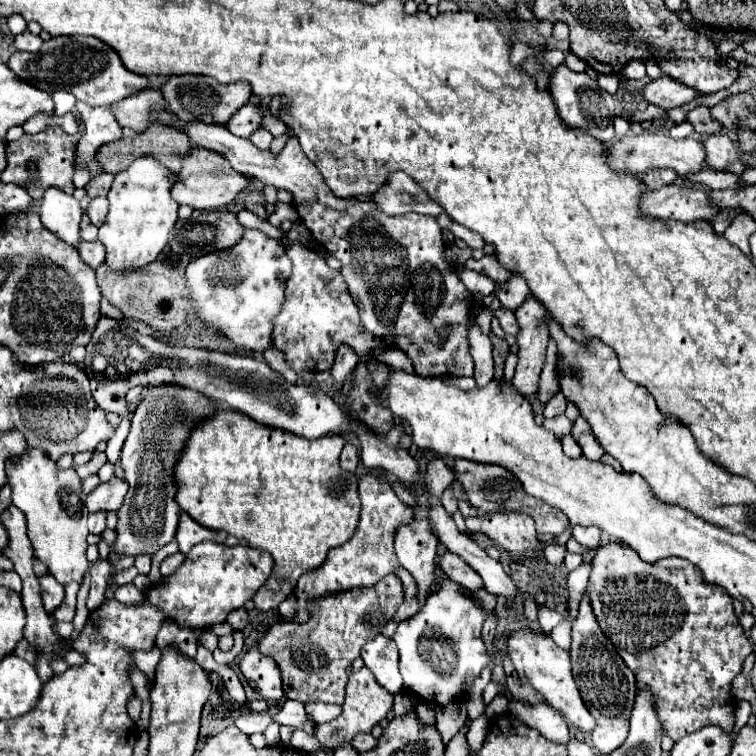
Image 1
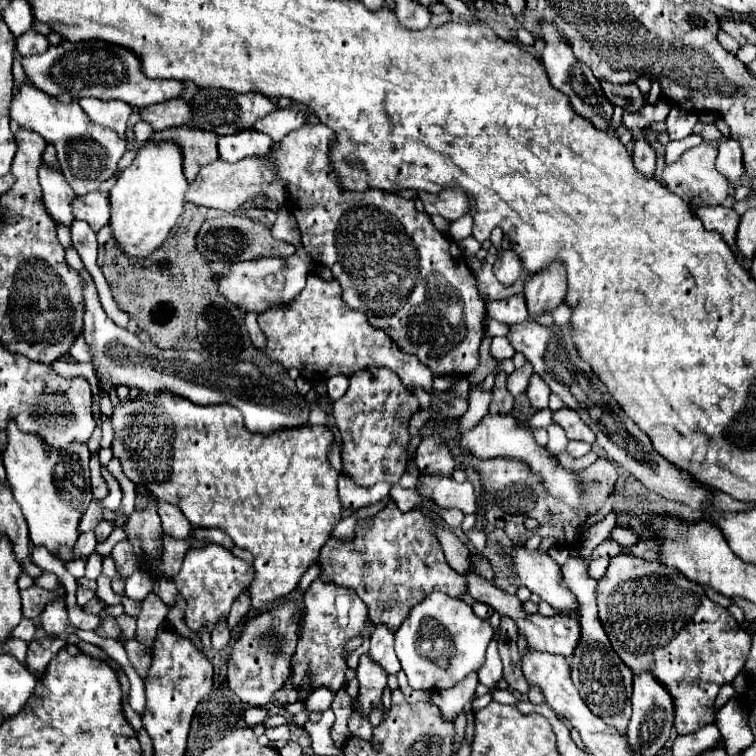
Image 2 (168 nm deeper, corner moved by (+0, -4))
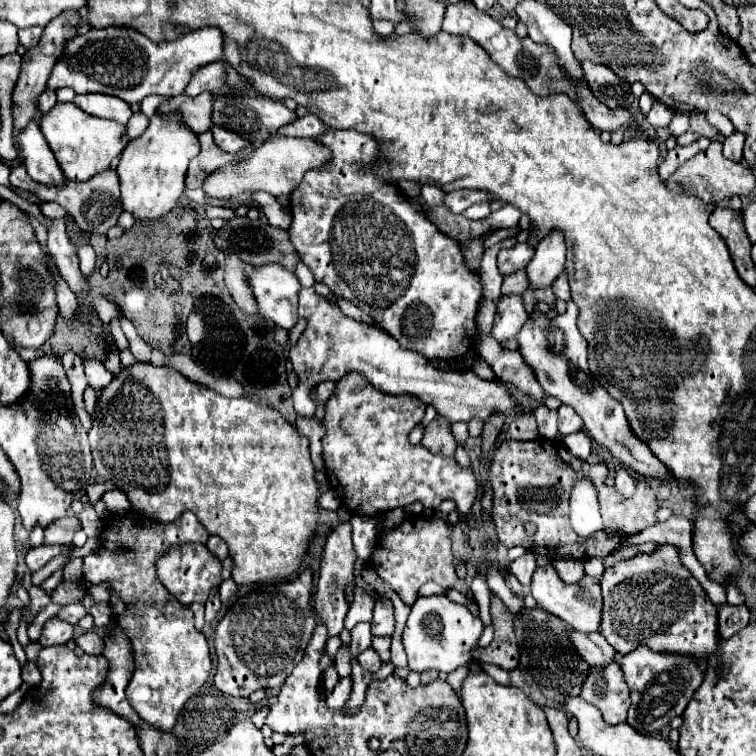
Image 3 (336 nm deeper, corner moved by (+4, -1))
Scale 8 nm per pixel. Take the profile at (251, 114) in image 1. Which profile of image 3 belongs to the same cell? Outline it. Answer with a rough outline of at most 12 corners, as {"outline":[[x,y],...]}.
{"outline":[[312,113],[280,129],[280,135],[318,137],[330,131]]}

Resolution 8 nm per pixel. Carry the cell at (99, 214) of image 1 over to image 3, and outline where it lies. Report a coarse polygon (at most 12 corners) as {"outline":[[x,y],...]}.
{"outline":[[18,165],[10,183],[62,205],[86,233],[104,235],[122,213],[114,169],[84,183],[38,185]]}

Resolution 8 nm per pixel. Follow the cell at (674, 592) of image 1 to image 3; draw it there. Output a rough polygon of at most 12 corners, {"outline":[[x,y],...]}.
{"outline":[[674,545],[608,567],[600,633],[704,663],[718,609]]}

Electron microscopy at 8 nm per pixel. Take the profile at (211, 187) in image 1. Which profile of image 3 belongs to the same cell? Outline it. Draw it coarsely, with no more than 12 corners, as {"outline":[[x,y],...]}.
{"outline":[[274,135],[252,159],[212,173],[204,193],[290,195],[330,163],[314,139]]}

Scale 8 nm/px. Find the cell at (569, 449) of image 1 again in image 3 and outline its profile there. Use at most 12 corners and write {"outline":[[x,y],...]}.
{"outline":[[584,431],[562,439],[574,457],[586,459],[592,451],[592,439]]}

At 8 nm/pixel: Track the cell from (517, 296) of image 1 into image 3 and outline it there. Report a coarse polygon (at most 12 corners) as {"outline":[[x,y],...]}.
{"outline":[[520,295],[498,301],[492,335],[500,343],[514,339],[528,313]]}

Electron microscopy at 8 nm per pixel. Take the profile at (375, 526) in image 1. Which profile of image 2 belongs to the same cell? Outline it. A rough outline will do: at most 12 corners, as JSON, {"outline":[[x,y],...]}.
{"outline":[[416,508],[332,538],[320,580],[396,632],[432,592],[466,594]]}

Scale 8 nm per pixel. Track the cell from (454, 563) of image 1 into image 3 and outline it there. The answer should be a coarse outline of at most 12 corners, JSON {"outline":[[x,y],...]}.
{"outline":[[572,631],[576,651],[592,667],[616,661],[614,647],[600,633]]}

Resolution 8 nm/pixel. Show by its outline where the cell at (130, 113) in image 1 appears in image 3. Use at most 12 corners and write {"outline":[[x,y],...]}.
{"outline":[[210,93],[178,95],[160,107],[180,111],[194,133],[212,129]]}

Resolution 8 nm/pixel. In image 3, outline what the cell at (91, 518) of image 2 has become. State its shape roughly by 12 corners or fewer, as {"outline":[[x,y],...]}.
{"outline":[[72,503],[74,517],[44,529],[44,545],[68,545],[80,529],[82,503]]}

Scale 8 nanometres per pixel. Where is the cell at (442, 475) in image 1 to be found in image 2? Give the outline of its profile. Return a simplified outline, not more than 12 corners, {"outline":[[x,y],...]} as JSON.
{"outline":[[440,436],[416,450],[422,474],[452,476],[454,458]]}

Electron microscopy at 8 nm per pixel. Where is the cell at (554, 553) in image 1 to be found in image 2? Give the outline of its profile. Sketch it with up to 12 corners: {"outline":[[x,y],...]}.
{"outline":[[582,556],[562,566],[582,636],[572,682],[624,736],[634,674],[600,624]]}

